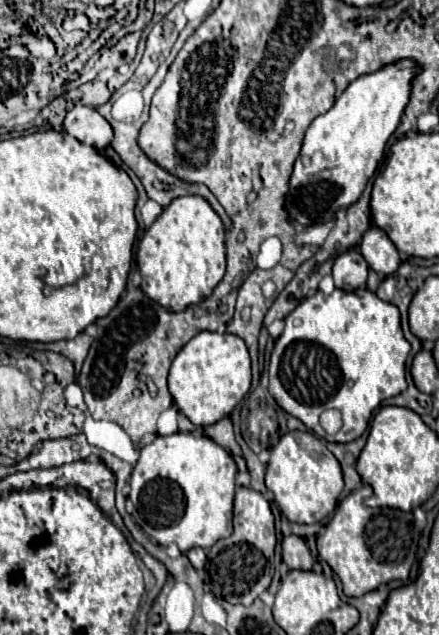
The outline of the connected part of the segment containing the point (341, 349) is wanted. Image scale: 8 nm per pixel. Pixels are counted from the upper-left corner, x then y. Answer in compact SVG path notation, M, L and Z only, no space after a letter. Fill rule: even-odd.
M334 289L332 295L316 291L316 295L304 299L292 313L284 319L284 331L276 339L272 357L270 357L270 393L276 403L286 409L290 415L298 417L308 429L326 441L348 443L358 439L380 403L388 397L394 397L406 389L406 359L410 353L410 343L404 339L400 329L400 313L396 305L382 301L376 293L368 289L344 291ZM324 409L342 411L344 425L336 435L326 435L318 423L318 417Z

